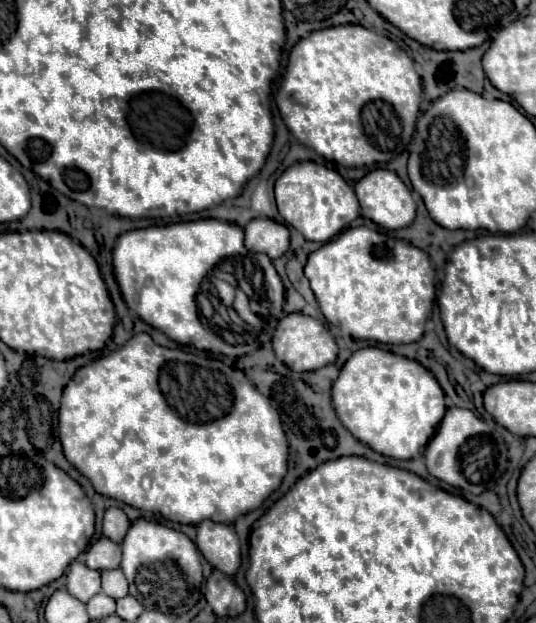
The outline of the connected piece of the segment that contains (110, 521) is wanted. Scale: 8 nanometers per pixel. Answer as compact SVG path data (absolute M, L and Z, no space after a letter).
M111 507L105 511L105 519L103 519L103 535L115 543L121 543L127 529L129 529L129 519L127 515L119 509L119 507Z

